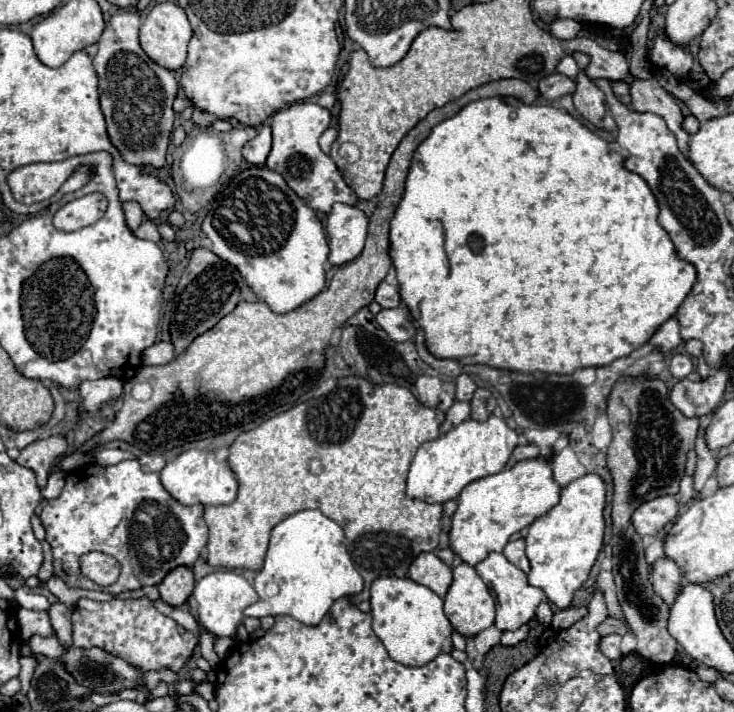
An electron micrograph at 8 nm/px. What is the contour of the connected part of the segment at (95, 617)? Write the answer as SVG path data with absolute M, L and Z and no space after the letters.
M80 599L72 613L74 625L74 645L76 647L102 647L106 651L116 653L124 661L144 671L156 671L162 667L170 667L180 671L188 657L192 657L194 647L198 645L198 637L184 627L180 627L170 617L164 617L154 609L150 599L112 599L112 601L90 601Z

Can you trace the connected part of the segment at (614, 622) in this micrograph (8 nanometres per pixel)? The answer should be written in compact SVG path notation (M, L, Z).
M608 617L606 621L602 621L600 625L598 625L598 633L604 637L604 635L610 635L610 633L618 633L618 635L624 635L626 633L626 625L622 623L622 621L618 621L618 619L612 619L612 617Z

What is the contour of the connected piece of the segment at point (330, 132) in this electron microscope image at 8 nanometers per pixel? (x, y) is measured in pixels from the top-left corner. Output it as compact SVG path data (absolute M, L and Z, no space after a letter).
M329 127L319 138L319 146L321 150L327 155L330 154L332 143L336 140L338 131Z

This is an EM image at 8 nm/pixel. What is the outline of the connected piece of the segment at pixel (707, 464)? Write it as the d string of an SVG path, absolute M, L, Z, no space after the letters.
M700 431L700 435L698 435L698 439L696 439L696 447L694 447L694 449L696 449L696 455L698 455L698 465L696 465L696 471L694 471L694 475L692 475L692 477L694 477L694 489L696 489L694 501L696 501L696 499L704 497L704 495L702 495L702 487L704 487L704 483L710 479L710 475L714 473L718 459L714 457L716 451L708 449L702 431Z

